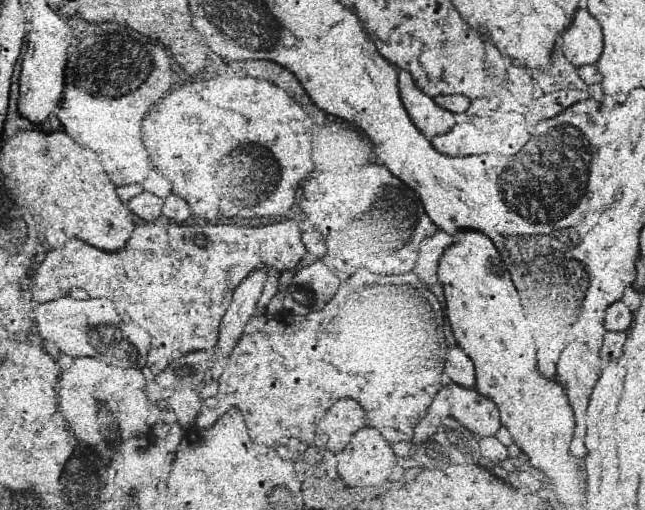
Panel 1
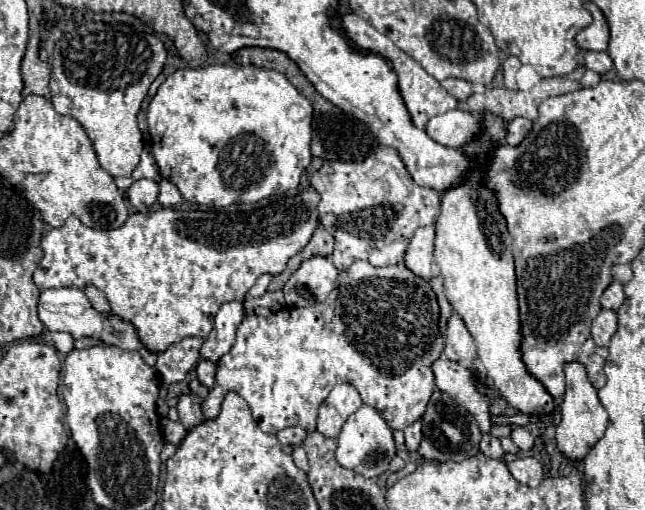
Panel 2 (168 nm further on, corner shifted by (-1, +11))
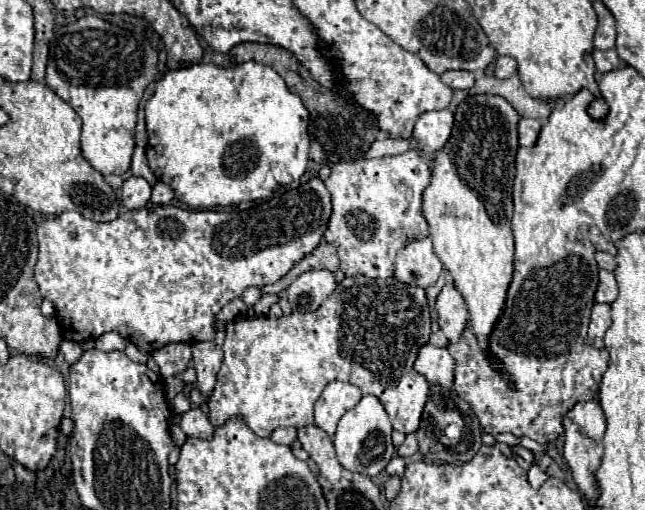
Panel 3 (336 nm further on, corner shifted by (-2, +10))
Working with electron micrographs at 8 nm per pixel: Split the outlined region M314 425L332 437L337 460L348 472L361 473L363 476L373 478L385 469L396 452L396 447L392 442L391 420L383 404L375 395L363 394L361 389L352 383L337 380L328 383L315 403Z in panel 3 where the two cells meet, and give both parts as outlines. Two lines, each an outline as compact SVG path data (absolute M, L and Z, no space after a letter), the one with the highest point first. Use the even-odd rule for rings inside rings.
M337 380L329 382L315 403L314 425L333 438L339 419L346 411L353 409L363 395L361 389L352 383Z
M364 394L353 409L346 411L337 422L332 438L339 464L348 472L361 473L373 478L385 469L396 452L392 442L392 424L383 408L383 404L375 395Z

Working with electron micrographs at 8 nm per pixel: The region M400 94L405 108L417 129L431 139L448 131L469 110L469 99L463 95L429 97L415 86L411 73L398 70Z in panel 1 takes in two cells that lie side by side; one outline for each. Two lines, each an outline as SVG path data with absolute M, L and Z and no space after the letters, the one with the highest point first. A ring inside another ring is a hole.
M398 70L400 77L400 94L405 108L417 129L431 139L448 131L460 120L459 115L447 111L437 105L435 98L429 97L421 89L415 86L411 73Z
M463 95L436 97L435 101L443 109L447 109L447 111L451 111L451 113L459 116L465 116L470 106L469 99L463 97Z

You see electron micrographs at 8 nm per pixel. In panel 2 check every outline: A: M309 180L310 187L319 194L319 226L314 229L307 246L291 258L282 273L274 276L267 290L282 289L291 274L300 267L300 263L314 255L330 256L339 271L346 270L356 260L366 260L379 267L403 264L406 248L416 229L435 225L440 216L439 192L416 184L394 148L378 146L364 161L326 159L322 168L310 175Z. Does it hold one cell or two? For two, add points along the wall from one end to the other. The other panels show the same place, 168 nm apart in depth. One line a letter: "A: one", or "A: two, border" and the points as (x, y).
A: two, border (319, 225), (334, 240), (331, 255)

